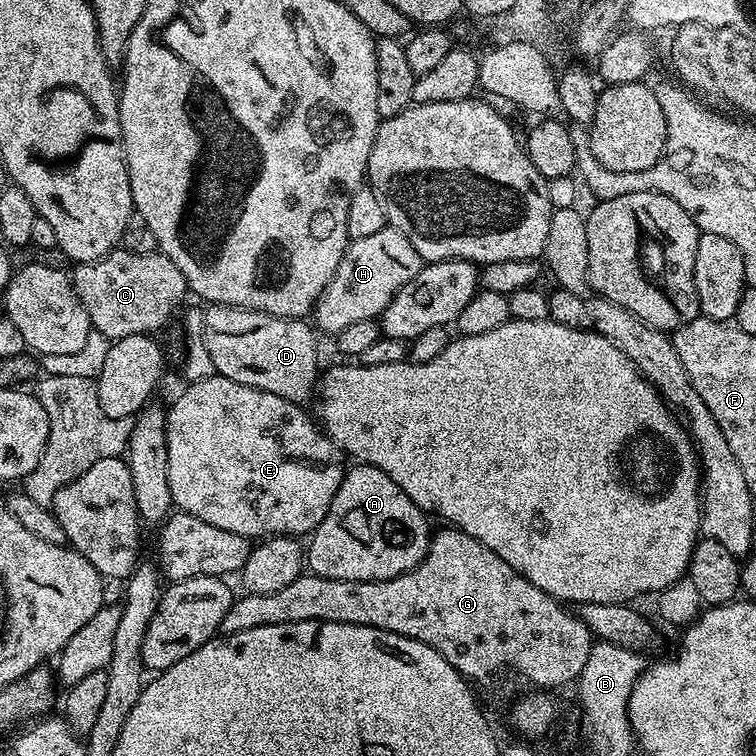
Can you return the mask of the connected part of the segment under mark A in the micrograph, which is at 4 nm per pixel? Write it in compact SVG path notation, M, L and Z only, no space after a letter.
M361 463L352 467L345 471L338 486L338 494L334 494L334 502L330 502L330 510L326 510L326 518L322 518L322 522L307 541L306 564L311 575L335 580L366 581L389 580L406 574L411 568L419 566L428 552L429 517L382 470Z

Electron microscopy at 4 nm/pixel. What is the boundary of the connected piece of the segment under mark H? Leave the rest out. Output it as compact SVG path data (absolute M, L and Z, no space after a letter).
M386 226L378 230L378 234L370 234L370 238L358 238L351 241L344 252L342 262L338 262L338 270L334 270L334 278L324 287L324 292L316 299L314 324L321 333L337 334L363 319L375 320L383 314L390 298L422 266L418 250L410 246L410 238L397 228Z

